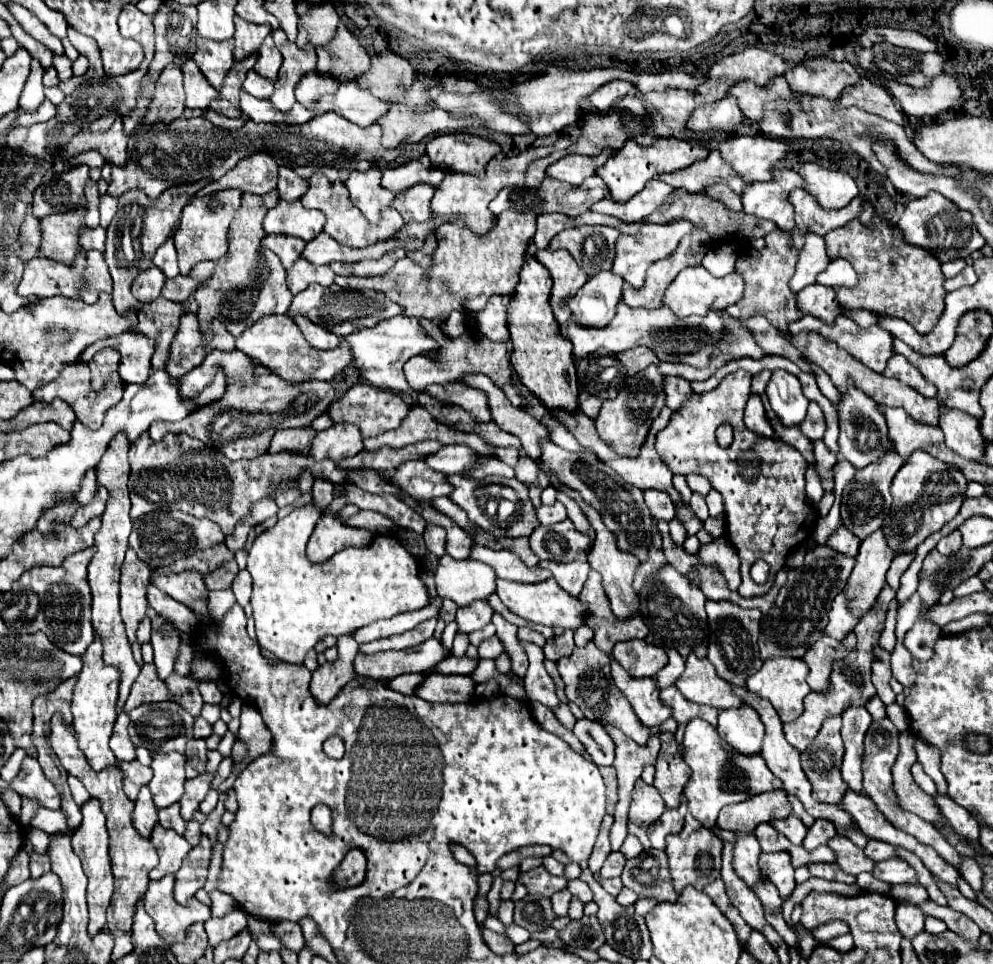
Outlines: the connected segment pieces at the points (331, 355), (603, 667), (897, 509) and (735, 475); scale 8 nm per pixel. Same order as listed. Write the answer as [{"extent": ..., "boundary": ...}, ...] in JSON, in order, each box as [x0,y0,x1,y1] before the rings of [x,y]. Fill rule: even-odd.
[{"extent":[236,315,352,381],"boundary":[[[288,315],[262,317],[236,339],[236,347],[248,353],[250,357],[254,357],[256,361],[260,361],[262,365],[274,369],[274,373],[278,373],[288,381],[304,381],[310,377],[330,381],[336,373],[340,373],[352,361],[352,349],[346,339],[340,339],[340,345],[336,349],[318,351],[304,341],[300,327],[294,321],[290,321]]]},{"extent":[558,641,658,745],"boundary":[[[588,641],[588,645],[584,645],[584,647],[576,647],[576,651],[570,657],[558,659],[558,671],[564,679],[568,699],[580,707],[584,717],[594,719],[602,725],[604,725],[604,721],[610,721],[610,725],[624,731],[638,745],[646,743],[650,735],[658,733],[658,729],[646,729],[638,721],[628,699],[618,691],[618,687],[614,685],[614,679],[610,677],[610,653],[598,649],[594,641]]]},{"extent":[882,451,966,553],"boundary":[[[914,451],[910,459],[896,473],[890,489],[894,503],[890,507],[890,515],[882,525],[886,541],[890,549],[894,549],[894,553],[904,553],[904,551],[912,553],[928,535],[942,529],[944,523],[956,517],[964,501],[966,479],[958,469],[934,459],[930,453]]]},{"extent":[654,369,816,597],"boundary":[[[740,369],[736,373],[726,375],[716,389],[702,395],[694,393],[690,403],[686,403],[682,409],[672,413],[670,423],[656,435],[654,447],[674,475],[698,473],[706,477],[716,491],[722,493],[724,505],[726,505],[726,535],[728,535],[728,541],[736,547],[742,561],[742,567],[740,567],[742,583],[738,587],[738,593],[742,597],[760,597],[774,585],[776,573],[786,563],[786,553],[792,553],[792,549],[800,545],[814,531],[816,511],[810,507],[804,493],[804,473],[808,469],[808,463],[804,461],[804,457],[794,447],[782,443],[780,439],[762,439],[760,435],[746,429],[742,421],[742,409],[750,397],[750,383],[752,383],[752,375]],[[724,423],[732,425],[734,429],[734,441],[730,447],[720,447],[716,441],[716,429]],[[756,559],[764,559],[770,565],[770,579],[764,585],[754,583],[750,577],[750,567]]]}]

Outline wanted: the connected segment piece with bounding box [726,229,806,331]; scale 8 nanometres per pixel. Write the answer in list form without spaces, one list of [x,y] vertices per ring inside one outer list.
[[[776,229],[768,233],[764,239],[766,239],[766,247],[762,251],[750,249],[738,255],[736,271],[742,273],[746,281],[746,289],[744,289],[744,297],[726,311],[740,321],[748,321],[754,315],[764,315],[776,329],[788,331],[788,323],[802,317],[802,311],[796,305],[796,295],[790,291],[788,281],[794,275],[794,265],[798,261],[798,253],[804,245],[806,235],[800,231],[782,233],[780,229]]]

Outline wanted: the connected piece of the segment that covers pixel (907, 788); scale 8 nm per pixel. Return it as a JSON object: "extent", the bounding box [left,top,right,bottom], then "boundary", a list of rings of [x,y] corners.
{"extent":[892,729,938,821],"boundary":[[[910,729],[899,734],[898,759],[892,767],[892,789],[902,809],[912,811],[926,821],[938,821],[938,809],[934,809],[934,801],[930,801],[930,797],[926,797],[926,793],[922,793],[918,785],[914,785],[914,779],[910,775],[910,765],[916,761],[914,739],[916,737]]]}

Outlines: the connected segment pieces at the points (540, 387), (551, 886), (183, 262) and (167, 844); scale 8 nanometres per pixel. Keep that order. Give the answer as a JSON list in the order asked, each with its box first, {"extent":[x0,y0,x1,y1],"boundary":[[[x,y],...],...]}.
[{"extent":[508,255,578,411],"boundary":[[[532,255],[526,257],[520,273],[518,289],[508,307],[508,329],[512,339],[512,367],[522,385],[548,409],[548,411],[578,411],[578,379],[572,355],[572,343],[558,333],[558,323],[550,313],[550,275]]]},{"extent":[520,859,568,897],"boundary":[[[524,859],[520,863],[520,873],[524,873],[524,875],[520,875],[520,881],[528,887],[530,895],[552,897],[554,893],[566,889],[568,881],[564,877],[554,877],[554,875],[546,873],[546,869],[540,865],[542,865],[542,859]]]},{"extent":[174,189,242,277],"boundary":[[[226,189],[226,191],[218,191],[214,195],[204,195],[204,197],[194,195],[190,203],[182,209],[180,227],[174,233],[182,277],[188,277],[190,269],[196,263],[208,261],[208,259],[220,259],[226,253],[226,231],[240,207],[240,197],[242,197],[242,191],[238,189]]]},{"extent":[150,825,192,879],"boundary":[[[156,825],[150,835],[152,845],[158,851],[160,863],[150,871],[150,879],[160,879],[168,873],[176,873],[184,861],[184,857],[190,853],[192,845],[172,829],[164,829],[162,825]]]}]

